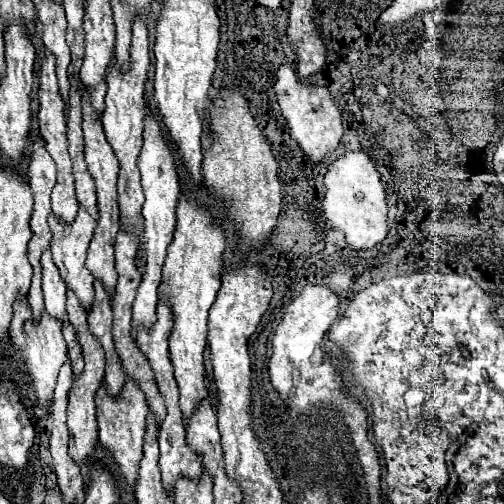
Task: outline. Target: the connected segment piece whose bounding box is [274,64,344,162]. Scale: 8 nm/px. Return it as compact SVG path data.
M282 64L278 70L278 82L274 86L280 110L290 126L290 136L298 142L302 152L314 162L324 162L338 146L344 130L340 110L326 86L304 84L292 64Z

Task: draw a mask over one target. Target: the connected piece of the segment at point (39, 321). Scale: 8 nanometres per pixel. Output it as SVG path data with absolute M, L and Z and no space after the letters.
M20 296L20 300L16 302L16 308L14 308L10 334L12 334L12 342L16 346L16 354L22 358L22 364L32 378L32 386L36 390L38 404L50 404L58 370L66 362L66 344L60 334L60 320L48 316L48 312L44 312L44 310L40 312L38 318L32 316L28 296Z

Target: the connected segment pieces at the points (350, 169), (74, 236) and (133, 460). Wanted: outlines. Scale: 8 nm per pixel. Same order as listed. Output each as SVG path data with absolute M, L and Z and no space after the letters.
M346 150L342 156L338 156L330 164L324 176L324 184L326 184L326 196L322 202L324 218L332 228L340 228L346 234L346 242L354 250L372 248L386 238L388 234L386 192L380 182L380 172L376 170L376 164L366 152Z
M80 208L76 214L76 220L72 224L68 224L68 228L64 228L64 224L60 224L60 220L56 220L56 216L52 216L52 214L48 216L48 224L52 230L50 246L52 246L52 254L54 254L54 264L58 266L60 276L64 278L66 286L76 292L76 296L84 304L84 308L90 308L92 296L94 296L94 276L86 268L86 250L94 236L96 220L92 220L92 216L88 216L88 212L84 212L84 208Z
M134 380L124 382L124 388L120 392L120 396L116 396L116 400L112 400L112 396L108 396L108 390L104 388L104 382L100 384L98 392L96 392L96 408L100 408L98 412L98 424L100 424L100 442L104 448L110 450L114 462L120 466L126 482L130 486L134 486L136 476L138 476L138 462L142 458L142 436L144 436L144 424L146 424L146 414L148 414L148 404L144 400L144 392L140 392L140 386Z

